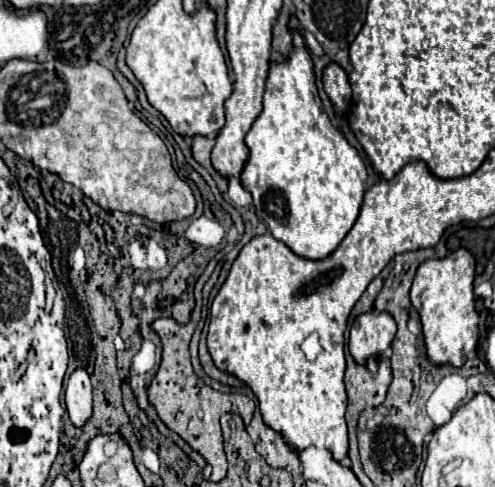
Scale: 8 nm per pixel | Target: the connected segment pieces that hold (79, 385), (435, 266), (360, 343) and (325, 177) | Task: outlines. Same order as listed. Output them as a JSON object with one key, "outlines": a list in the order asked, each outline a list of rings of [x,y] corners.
{"outlines":[[[[75,369],[67,381],[65,403],[73,425],[83,427],[91,417],[91,377],[85,369]]],[[[459,249],[445,259],[429,259],[417,269],[411,287],[411,305],[421,317],[427,357],[437,367],[463,367],[463,363],[467,361],[467,353],[477,347],[479,315],[475,311],[473,299],[473,277],[475,261],[473,255],[465,249]]],[[[371,309],[353,321],[349,351],[357,363],[365,363],[373,355],[383,355],[395,337],[397,323],[387,311]]],[[[293,15],[287,27],[293,33],[293,49],[285,59],[269,63],[263,111],[245,137],[249,157],[241,173],[241,183],[245,189],[251,189],[255,211],[275,239],[283,241],[293,253],[305,259],[325,259],[337,249],[359,215],[367,171],[357,149],[347,143],[343,133],[331,125],[323,111],[315,85],[313,61],[305,47],[299,21]]]]}

